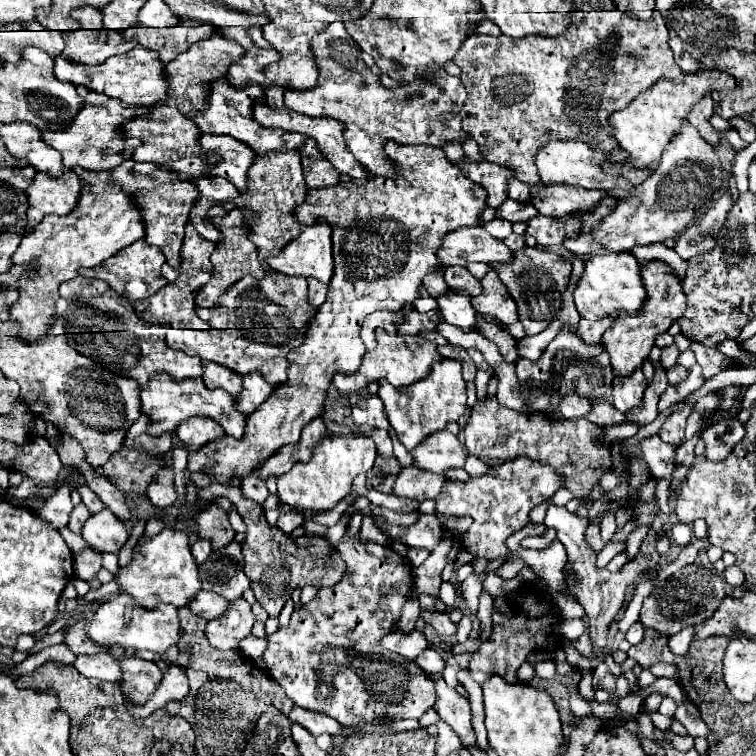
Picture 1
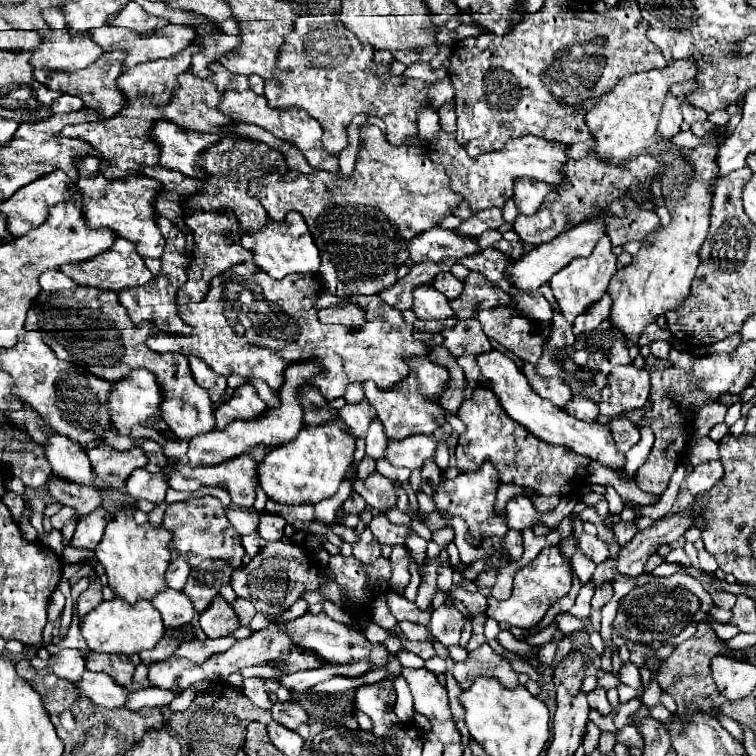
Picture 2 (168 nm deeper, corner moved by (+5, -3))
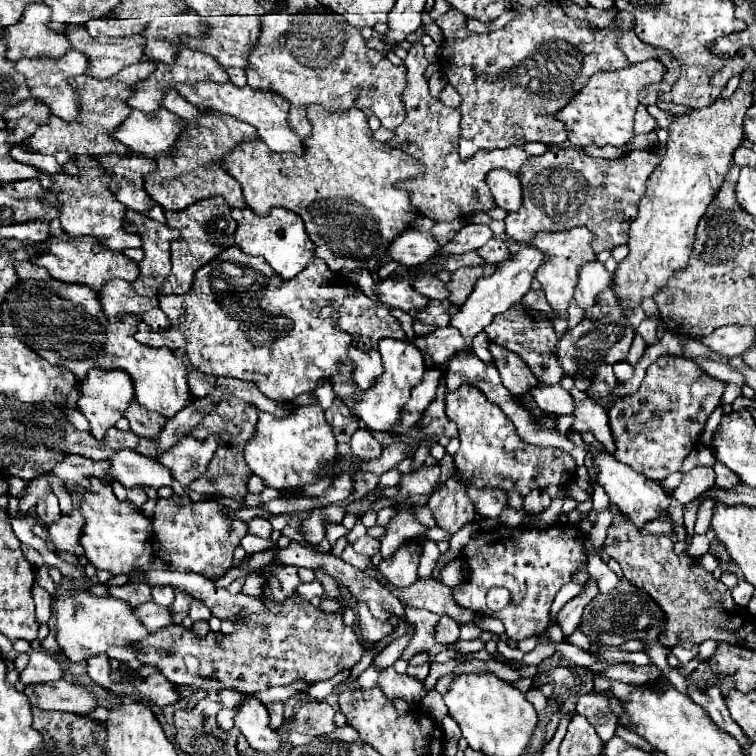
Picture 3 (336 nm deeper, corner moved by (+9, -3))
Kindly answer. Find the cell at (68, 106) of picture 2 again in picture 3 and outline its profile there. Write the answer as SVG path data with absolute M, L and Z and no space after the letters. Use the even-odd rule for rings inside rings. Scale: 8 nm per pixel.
M30 98L12 106L4 116L8 120L8 128L14 130L14 142L20 142L22 138L32 136L32 132L52 116L52 112L44 102Z

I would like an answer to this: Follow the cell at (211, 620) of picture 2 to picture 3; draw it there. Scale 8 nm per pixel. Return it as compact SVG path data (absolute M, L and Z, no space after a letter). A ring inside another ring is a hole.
M194 600L192 606L190 606L190 614L188 616L192 618L192 622L200 622L200 620L210 620L212 612L210 612L210 608L204 602Z

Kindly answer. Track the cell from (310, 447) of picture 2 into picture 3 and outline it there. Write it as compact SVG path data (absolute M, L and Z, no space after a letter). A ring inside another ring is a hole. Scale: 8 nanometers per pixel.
M320 404L300 406L290 418L272 418L270 414L258 416L256 436L246 444L244 458L256 476L260 476L266 486L272 488L296 488L306 484L316 484L320 472L338 456L338 444L334 440L332 428L324 418Z

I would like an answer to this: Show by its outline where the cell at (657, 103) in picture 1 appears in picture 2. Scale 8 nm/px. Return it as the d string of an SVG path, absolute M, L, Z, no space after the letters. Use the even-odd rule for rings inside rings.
M686 60L668 62L666 68L650 70L650 72L638 72L628 74L622 78L614 90L608 90L598 98L598 102L592 106L592 110L586 112L584 122L590 128L590 134L594 138L592 150L606 162L620 164L630 160L632 156L638 156L646 152L654 144L656 124L660 116L662 102L674 82L684 82L688 78L696 76L696 66Z

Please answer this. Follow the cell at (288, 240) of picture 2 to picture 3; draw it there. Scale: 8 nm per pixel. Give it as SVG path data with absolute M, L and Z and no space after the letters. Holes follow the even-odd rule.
M234 208L232 216L238 222L234 236L240 250L248 256L262 256L272 266L272 270L278 272L282 278L294 278L314 258L314 242L310 242L302 218L298 218L298 214L286 208L274 208L264 218L264 216L256 216L250 208L242 208L242 210Z

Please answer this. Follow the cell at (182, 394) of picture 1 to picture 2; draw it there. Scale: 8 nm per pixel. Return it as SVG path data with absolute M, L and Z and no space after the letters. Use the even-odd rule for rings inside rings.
M136 368L126 378L114 382L114 390L104 404L116 434L128 436L132 426L142 426L150 416L160 414L162 392L152 372Z

